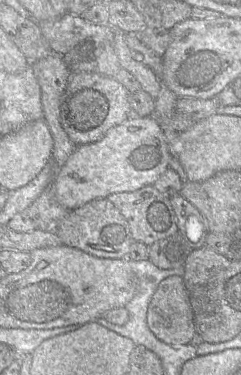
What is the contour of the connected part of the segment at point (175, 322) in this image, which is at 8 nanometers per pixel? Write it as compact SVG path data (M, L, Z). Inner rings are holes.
M173 275L163 279L155 291L147 309L147 324L153 334L169 345L187 345L196 332L194 314L184 279Z

